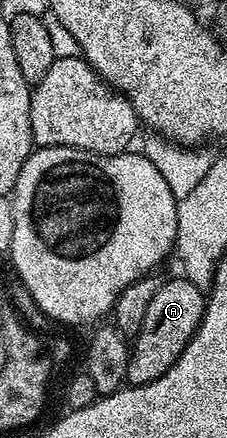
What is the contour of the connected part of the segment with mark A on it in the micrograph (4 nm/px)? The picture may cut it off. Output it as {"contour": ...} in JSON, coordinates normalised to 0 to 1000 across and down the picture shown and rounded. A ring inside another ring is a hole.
{"contour":[[[780,630],[749,644],[714,642],[700,667],[683,667],[648,703],[648,721],[630,721],[630,740],[612,749],[604,769],[577,781],[577,806],[551,854],[564,879],[665,877],[700,868],[700,858],[718,858],[718,849],[736,849],[753,831],[789,822],[806,795],[824,795],[824,785],[859,767],[894,731],[907,687],[894,662],[811,630]]]}

